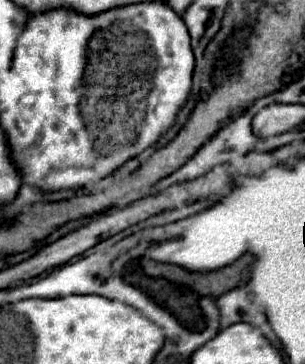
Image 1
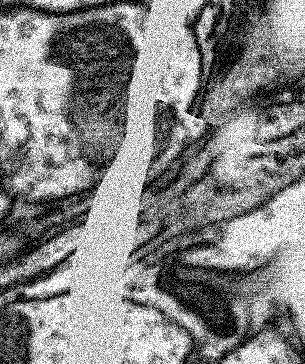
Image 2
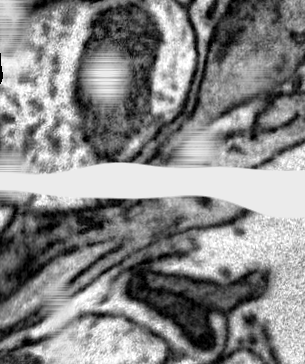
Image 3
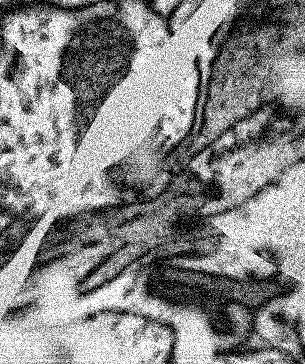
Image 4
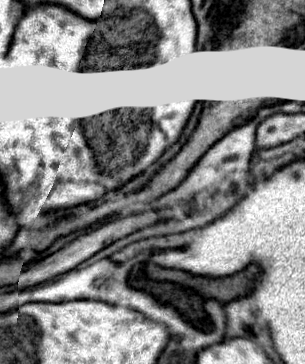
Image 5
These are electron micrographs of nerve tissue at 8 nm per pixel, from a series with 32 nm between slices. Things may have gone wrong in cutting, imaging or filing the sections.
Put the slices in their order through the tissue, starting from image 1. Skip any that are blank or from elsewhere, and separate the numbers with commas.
1, 5, 2, 3, 4

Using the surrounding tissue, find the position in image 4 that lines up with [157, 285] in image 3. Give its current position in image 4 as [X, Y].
[170, 279]

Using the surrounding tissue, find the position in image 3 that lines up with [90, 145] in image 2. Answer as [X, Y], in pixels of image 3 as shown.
[95, 127]

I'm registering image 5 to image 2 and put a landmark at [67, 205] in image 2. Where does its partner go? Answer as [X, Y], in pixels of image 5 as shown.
[77, 215]

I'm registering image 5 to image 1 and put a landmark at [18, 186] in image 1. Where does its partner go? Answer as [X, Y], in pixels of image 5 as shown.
[17, 225]

